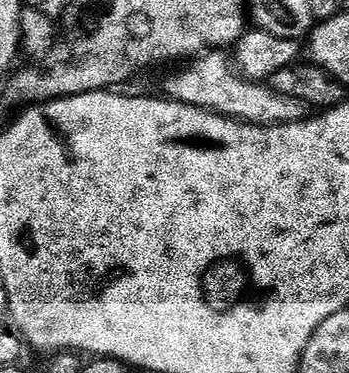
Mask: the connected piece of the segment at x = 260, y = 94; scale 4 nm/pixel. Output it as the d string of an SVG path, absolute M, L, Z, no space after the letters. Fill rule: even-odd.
M207 52L193 63L179 69L182 70L172 74L166 81L165 96L171 101L195 105L197 109L209 109L223 117L233 117L251 125L280 125L299 120L300 105L297 100L283 97L265 84L247 81L225 52Z

